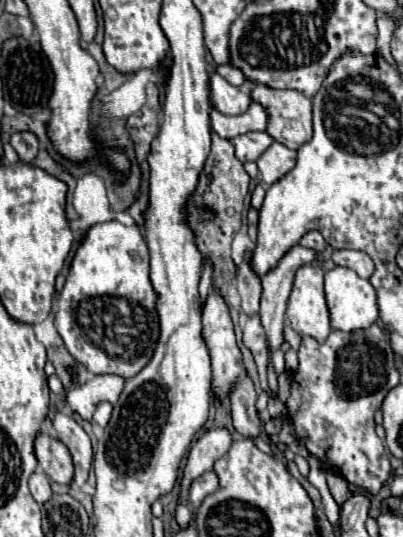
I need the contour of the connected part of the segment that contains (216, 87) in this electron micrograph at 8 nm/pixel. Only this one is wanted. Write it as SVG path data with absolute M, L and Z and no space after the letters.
M212 73L208 87L212 95L212 105L218 111L226 115L240 115L250 105L250 91L254 83L246 81L242 87L234 87L226 79L222 79L218 73Z

